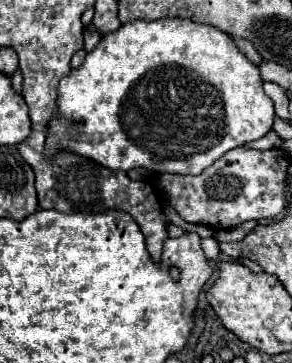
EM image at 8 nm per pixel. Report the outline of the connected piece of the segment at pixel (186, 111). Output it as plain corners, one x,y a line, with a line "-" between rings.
184,18
132,20
102,36
80,68
58,84
56,114
48,120
44,156
70,150
110,170
146,168
152,172
200,174
228,150
254,142
272,130
272,100
262,90
260,68
218,28

